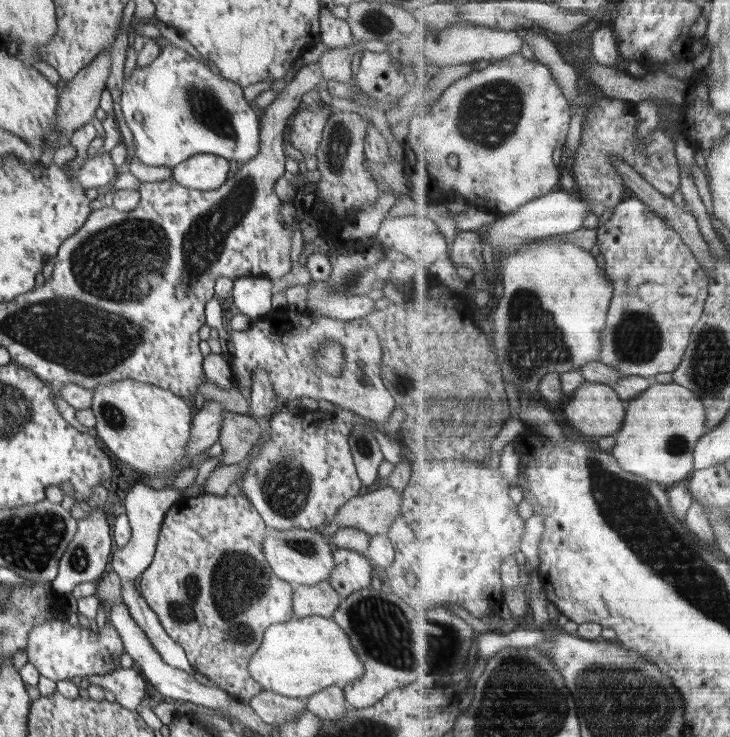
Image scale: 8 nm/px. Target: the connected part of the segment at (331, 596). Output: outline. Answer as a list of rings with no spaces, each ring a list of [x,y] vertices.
[[[328,581],[313,586],[293,584],[292,592],[296,617],[332,617],[343,599]]]

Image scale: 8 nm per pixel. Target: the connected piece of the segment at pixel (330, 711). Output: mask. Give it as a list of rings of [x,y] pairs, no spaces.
[[[329,686],[312,696],[307,701],[307,709],[318,718],[338,720],[347,711],[347,700],[343,688]]]

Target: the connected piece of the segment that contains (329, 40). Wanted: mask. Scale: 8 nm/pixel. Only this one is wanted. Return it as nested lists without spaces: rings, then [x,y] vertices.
[[[322,5],[319,16],[320,37],[318,41],[332,48],[349,47],[356,42],[351,34],[348,21],[332,15],[329,9]]]

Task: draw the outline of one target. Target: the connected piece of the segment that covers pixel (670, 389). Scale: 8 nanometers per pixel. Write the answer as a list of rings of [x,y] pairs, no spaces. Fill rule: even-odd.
[[[674,381],[672,384],[657,383],[630,402],[625,427],[616,435],[617,444],[613,450],[622,466],[630,472],[641,474],[667,487],[691,478],[698,469],[696,447],[712,431],[709,425],[709,408],[704,400],[694,392],[694,389]]]

